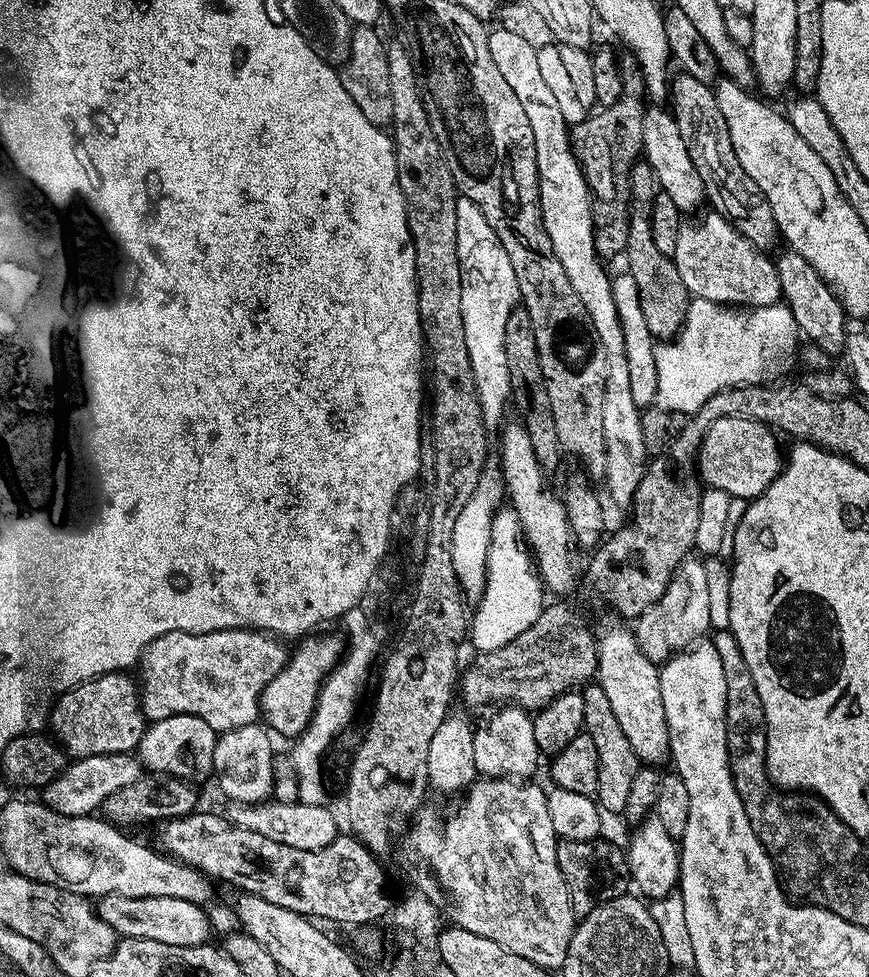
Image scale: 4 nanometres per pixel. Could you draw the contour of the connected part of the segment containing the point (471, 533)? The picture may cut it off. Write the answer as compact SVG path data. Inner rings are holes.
M485 467L483 474L478 478L478 488L466 502L466 510L458 514L458 522L454 526L454 542L456 547L452 554L454 570L465 597L479 598L483 594L484 583L487 582L487 550L490 548L491 522L495 518L498 508L505 503L506 489L504 473L499 467Z

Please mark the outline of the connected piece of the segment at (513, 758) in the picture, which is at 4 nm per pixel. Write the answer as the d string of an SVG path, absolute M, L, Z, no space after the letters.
M500 706L479 725L475 725L474 762L476 771L484 778L528 778L542 760L538 742L534 742L532 716L525 709L515 706Z

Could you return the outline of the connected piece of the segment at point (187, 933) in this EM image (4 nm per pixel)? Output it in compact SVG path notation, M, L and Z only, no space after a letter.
M101 896L95 905L97 914L113 928L117 937L130 940L166 942L166 946L198 946L209 943L213 935L201 905L182 902L182 898L126 898Z

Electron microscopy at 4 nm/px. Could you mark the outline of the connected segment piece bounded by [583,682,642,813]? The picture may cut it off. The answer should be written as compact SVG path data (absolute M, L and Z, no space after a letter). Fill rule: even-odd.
M589 683L583 689L583 694L584 731L590 734L590 738L594 738L594 746L598 750L599 807L605 813L623 813L626 809L626 798L630 798L630 782L634 782L634 774L642 767L642 761L634 754L634 746L630 746L622 726L618 726L618 718L614 718L614 709L599 683Z

